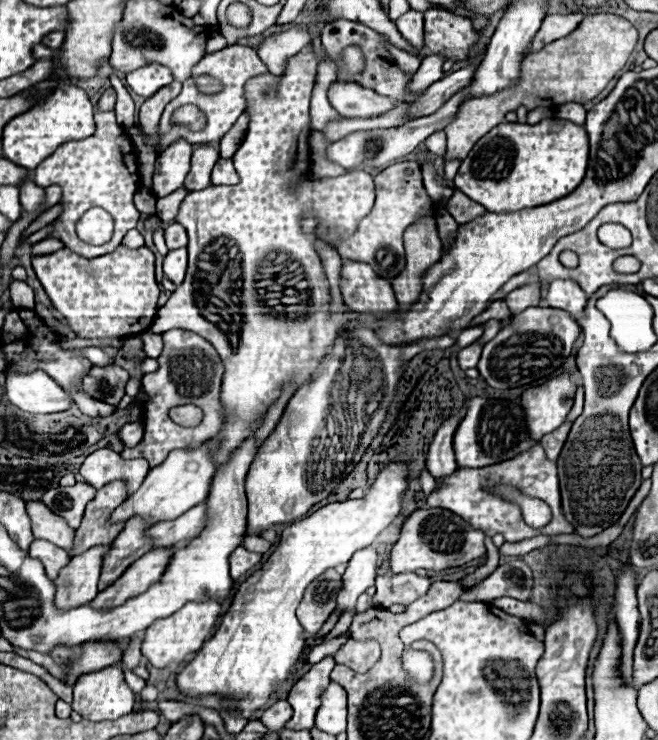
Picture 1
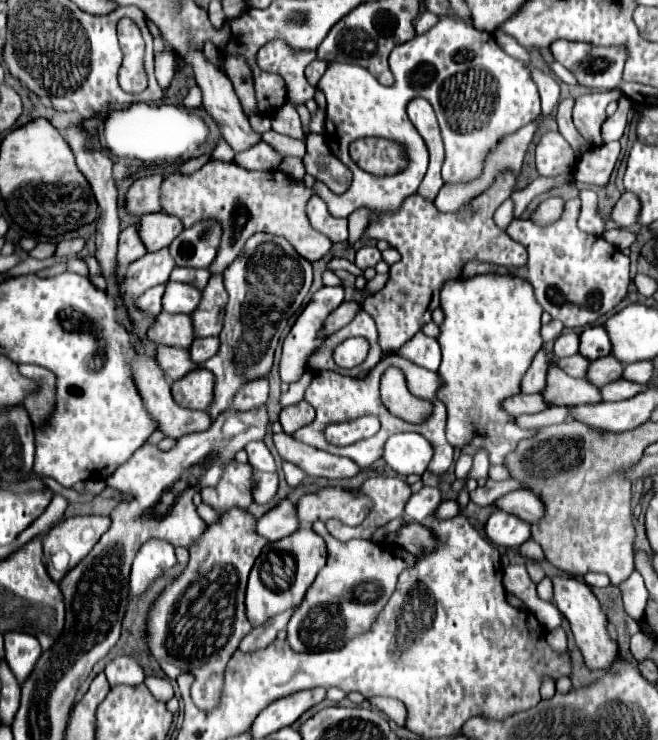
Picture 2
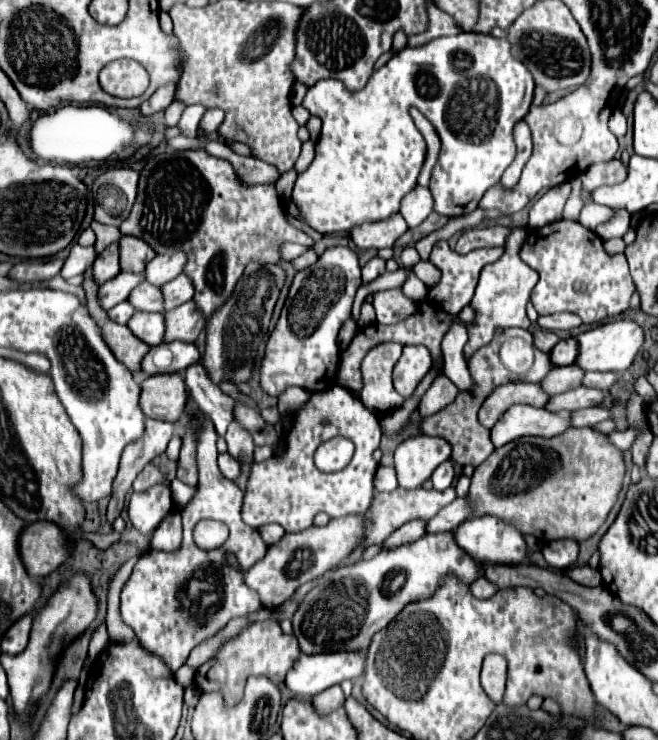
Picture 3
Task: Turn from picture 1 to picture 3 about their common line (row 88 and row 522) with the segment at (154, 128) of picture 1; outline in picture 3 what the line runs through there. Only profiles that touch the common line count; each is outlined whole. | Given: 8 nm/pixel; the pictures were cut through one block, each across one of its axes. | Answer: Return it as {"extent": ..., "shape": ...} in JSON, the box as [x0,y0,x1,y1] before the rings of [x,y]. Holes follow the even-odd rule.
{"extent":[150,508,182,550],"shape":[[[178,508],[170,510],[166,518],[160,522],[158,530],[150,536],[150,548],[154,550],[176,550],[182,540],[182,524],[180,524],[180,512]]]}

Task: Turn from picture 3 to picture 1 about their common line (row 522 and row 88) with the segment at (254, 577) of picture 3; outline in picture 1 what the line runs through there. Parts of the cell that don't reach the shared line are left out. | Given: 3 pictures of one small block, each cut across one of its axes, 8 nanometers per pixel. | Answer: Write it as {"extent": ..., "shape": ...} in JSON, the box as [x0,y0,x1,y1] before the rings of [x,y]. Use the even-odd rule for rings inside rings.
{"extent":[328,80,396,118],"shape":[[[336,80],[328,88],[328,100],[332,108],[344,118],[370,118],[392,110],[396,104],[390,98],[374,94],[356,82]]]}

